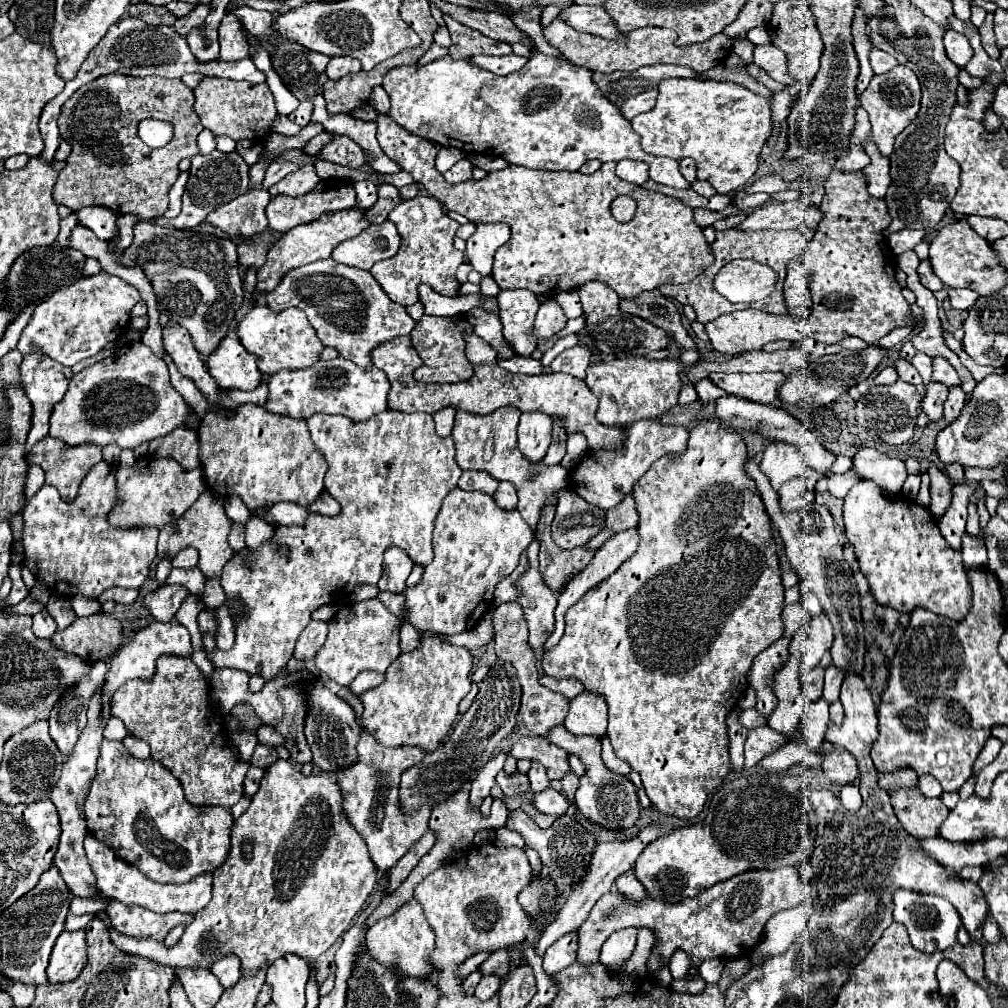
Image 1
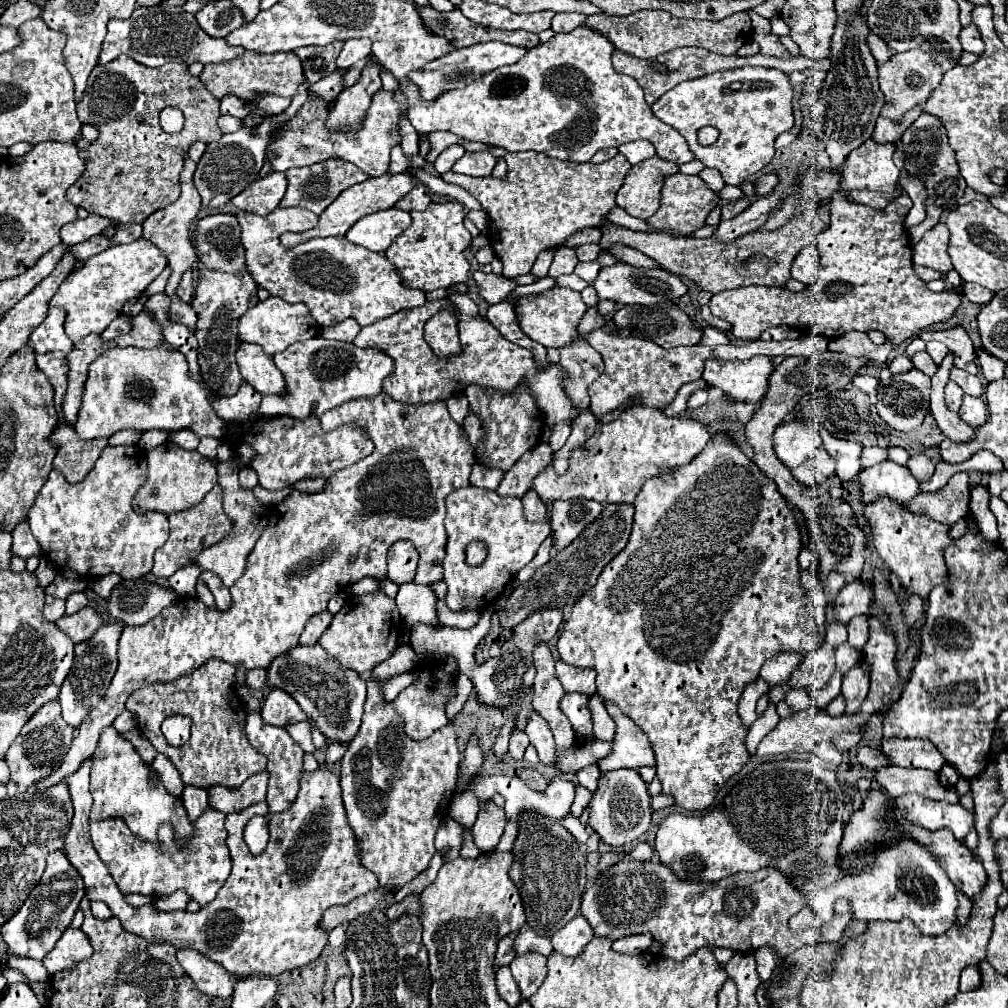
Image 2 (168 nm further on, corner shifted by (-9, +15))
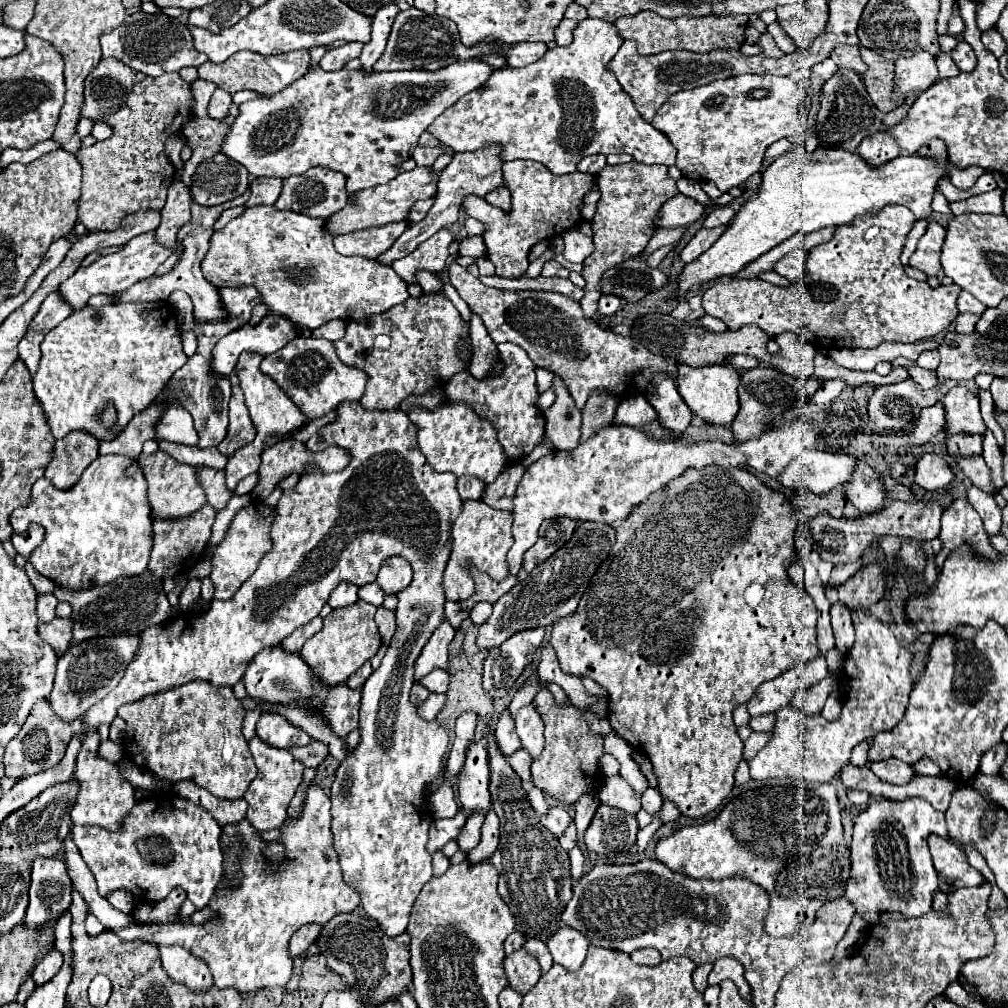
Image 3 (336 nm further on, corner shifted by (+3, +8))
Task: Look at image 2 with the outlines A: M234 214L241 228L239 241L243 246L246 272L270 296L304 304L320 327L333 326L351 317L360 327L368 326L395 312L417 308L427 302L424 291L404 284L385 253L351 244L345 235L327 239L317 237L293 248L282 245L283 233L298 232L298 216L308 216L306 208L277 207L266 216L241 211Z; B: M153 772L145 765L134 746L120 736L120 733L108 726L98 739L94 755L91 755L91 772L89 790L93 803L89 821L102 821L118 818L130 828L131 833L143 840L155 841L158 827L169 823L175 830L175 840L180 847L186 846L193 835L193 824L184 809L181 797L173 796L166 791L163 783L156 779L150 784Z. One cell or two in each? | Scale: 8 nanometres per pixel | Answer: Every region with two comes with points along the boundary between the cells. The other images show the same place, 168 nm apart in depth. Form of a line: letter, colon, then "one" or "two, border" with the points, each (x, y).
A: one
B: one

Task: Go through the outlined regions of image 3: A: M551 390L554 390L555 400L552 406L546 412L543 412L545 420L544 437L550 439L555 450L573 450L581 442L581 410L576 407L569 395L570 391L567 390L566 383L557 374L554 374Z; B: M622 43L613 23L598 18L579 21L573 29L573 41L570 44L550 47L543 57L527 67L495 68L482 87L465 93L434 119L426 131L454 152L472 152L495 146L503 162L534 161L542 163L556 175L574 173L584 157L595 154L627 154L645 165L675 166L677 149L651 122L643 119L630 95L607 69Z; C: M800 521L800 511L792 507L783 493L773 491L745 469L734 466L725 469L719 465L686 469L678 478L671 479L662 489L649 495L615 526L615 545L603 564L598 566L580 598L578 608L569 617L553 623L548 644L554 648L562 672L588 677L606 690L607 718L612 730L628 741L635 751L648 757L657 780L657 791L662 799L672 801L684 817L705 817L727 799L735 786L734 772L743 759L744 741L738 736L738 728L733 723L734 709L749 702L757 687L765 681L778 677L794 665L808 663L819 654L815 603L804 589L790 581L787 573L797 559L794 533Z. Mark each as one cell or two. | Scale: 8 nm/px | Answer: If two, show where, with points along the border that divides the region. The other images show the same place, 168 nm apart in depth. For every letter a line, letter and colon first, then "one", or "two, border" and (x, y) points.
A: one
B: one
C: one

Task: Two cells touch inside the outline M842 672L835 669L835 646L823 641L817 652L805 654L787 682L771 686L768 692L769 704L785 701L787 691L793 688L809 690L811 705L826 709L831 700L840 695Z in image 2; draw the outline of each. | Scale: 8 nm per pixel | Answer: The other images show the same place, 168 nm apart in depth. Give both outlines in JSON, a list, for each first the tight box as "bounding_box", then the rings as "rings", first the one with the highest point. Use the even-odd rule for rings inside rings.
[{"bounding_box":[768,641,835,704],"rings":[[[823,641],[823,646],[817,652],[805,654],[798,663],[787,682],[771,686],[768,692],[769,704],[785,701],[787,691],[793,688],[808,690],[823,688],[829,682],[835,671],[835,646]]]},{"bounding_box":[809,669,842,709],"rings":[[[837,669],[833,672],[829,682],[823,688],[809,690],[811,705],[820,709],[826,709],[831,700],[840,695],[840,686],[842,684],[842,672]]]}]

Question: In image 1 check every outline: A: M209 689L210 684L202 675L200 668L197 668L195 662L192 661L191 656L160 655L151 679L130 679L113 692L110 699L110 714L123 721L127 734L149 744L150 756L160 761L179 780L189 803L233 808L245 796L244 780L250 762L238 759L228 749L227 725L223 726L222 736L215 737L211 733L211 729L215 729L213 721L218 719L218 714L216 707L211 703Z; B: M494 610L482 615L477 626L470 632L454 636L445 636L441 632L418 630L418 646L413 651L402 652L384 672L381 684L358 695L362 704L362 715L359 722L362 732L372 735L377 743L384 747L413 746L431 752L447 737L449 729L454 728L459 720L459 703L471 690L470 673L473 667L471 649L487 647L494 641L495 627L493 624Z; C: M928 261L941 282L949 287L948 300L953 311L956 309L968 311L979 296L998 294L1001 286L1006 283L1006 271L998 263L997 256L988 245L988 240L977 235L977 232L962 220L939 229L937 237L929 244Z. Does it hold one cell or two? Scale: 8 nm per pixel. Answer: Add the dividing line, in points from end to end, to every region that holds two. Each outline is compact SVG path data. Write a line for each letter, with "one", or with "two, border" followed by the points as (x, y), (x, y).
A: one
B: two, border (446, 636), (451, 643), (466, 646), (469, 649)
C: two, border (949, 288), (968, 287), (979, 295)

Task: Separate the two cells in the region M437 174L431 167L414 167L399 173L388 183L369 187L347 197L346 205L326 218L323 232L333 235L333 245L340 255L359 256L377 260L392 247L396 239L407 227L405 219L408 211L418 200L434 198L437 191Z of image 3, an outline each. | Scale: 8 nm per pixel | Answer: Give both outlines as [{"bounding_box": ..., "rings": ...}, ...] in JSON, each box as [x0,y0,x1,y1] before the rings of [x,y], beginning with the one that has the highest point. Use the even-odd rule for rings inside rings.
[{"bounding_box":[323,166,437,236],"rings":[[[417,166],[410,171],[399,173],[397,177],[394,177],[388,183],[357,191],[357,193],[347,197],[347,202],[343,209],[326,218],[323,232],[336,236],[372,226],[405,221],[408,211],[414,203],[418,200],[434,198],[437,191],[437,182],[437,174],[434,174],[431,167]]]},{"bounding_box":[333,221,407,260],"rings":[[[401,221],[355,230],[333,236],[333,245],[340,255],[377,260],[379,255],[392,247],[406,227],[407,222]]]}]

